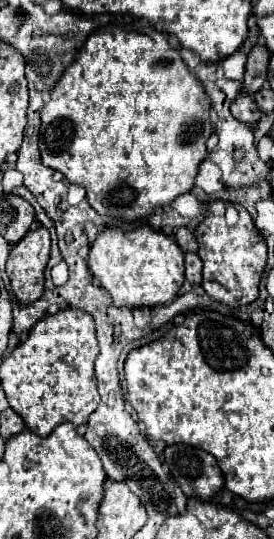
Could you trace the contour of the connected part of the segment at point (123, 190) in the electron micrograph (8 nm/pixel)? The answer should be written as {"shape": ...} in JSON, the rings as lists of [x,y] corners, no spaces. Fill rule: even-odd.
{"shape":[[[132,18],[132,24],[126,26],[110,26],[98,32],[92,32],[86,40],[86,46],[82,48],[78,60],[66,68],[62,78],[58,80],[58,86],[50,92],[50,100],[44,104],[40,110],[42,116],[42,126],[40,126],[40,154],[42,162],[56,170],[62,172],[64,178],[70,184],[78,184],[86,190],[86,200],[88,204],[98,212],[114,218],[122,218],[124,222],[136,222],[140,218],[150,216],[152,212],[166,208],[172,204],[174,198],[190,192],[194,188],[196,174],[200,170],[202,160],[208,156],[206,150],[206,140],[212,134],[212,120],[210,120],[210,100],[206,98],[206,92],[202,90],[202,84],[190,74],[188,66],[180,58],[180,52],[170,48],[166,36],[158,30],[154,30],[146,20],[142,18]]]}

